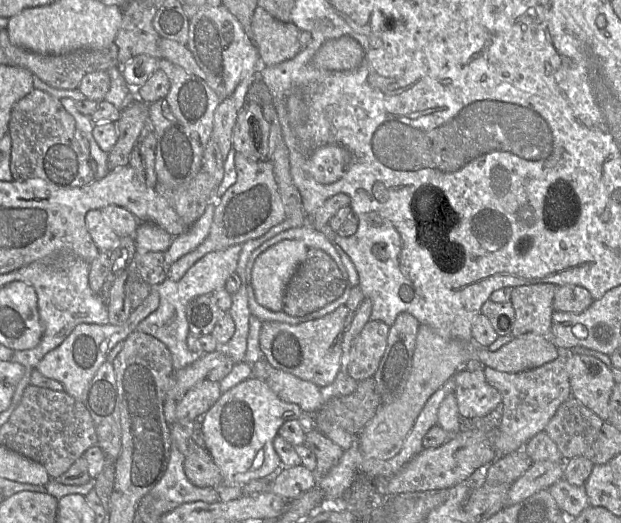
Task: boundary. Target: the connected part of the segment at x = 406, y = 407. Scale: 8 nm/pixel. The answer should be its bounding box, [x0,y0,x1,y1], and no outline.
[357,324,478,460]

